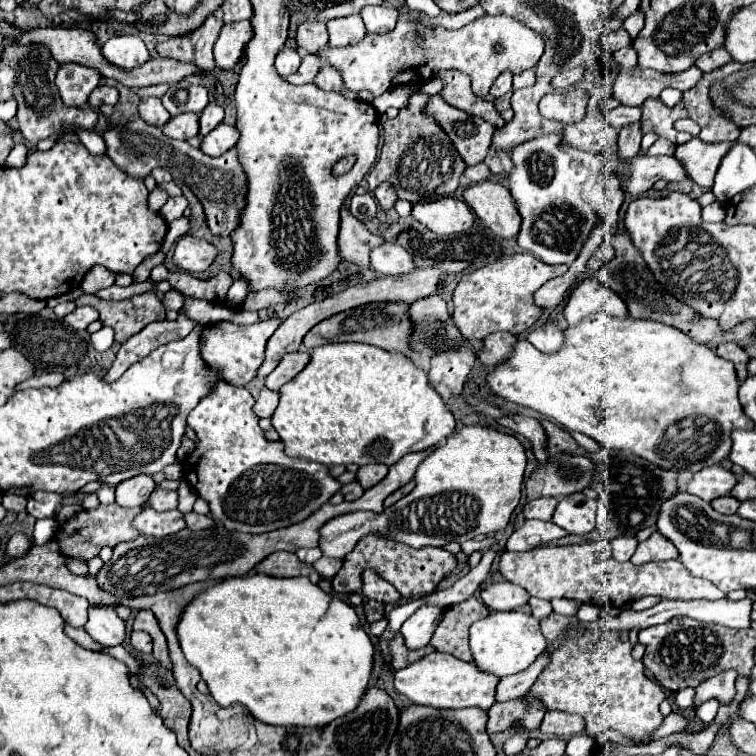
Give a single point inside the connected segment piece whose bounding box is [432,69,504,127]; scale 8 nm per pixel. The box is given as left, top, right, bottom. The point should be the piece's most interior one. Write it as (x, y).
(456, 91)

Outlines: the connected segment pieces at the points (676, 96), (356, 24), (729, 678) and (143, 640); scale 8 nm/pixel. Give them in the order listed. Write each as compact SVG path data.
M664 89L660 93L660 101L666 105L666 107L674 107L682 101L682 91L676 91L676 89Z
M350 15L344 19L328 21L328 31L330 31L330 43L328 43L330 47L354 45L356 41L362 41L366 35L366 27L360 15Z
M728 669L716 677L710 677L708 681L702 681L698 687L696 687L696 703L694 707L698 707L702 701L706 699L718 699L722 703L730 703L734 699L734 681L736 681L736 671L734 669Z
M134 631L134 633L130 635L130 641L132 641L134 651L138 651L138 653L142 653L142 655L150 655L150 653L152 653L152 639L150 639L148 633L144 633L144 631Z

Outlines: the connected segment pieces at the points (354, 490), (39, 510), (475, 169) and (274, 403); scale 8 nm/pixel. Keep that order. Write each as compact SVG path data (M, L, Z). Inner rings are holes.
M358 481L348 483L348 485L342 485L340 491L344 493L344 499L346 499L346 501L356 501L356 499L360 499L362 493L364 493L364 489L362 489L362 485L360 485Z
M34 493L28 499L28 513L36 519L52 517L56 509L62 505L64 497L57 493Z
M486 163L472 165L472 167L468 167L468 169L464 171L464 179L466 179L466 181L472 181L472 183L484 181L488 175L490 175L490 169L486 167Z
M262 389L258 401L256 401L256 415L258 417L272 417L272 413L276 411L278 407L278 393L276 391L270 391L270 389Z

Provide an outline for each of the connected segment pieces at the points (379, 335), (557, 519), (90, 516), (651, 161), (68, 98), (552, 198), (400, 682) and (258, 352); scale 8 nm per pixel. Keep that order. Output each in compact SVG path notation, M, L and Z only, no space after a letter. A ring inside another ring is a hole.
M378 303L378 305L364 305L358 309L350 309L338 315L332 315L330 319L324 319L322 323L318 323L316 327L312 327L312 331L304 337L304 347L306 349L314 349L326 343L342 343L342 341L358 341L358 343L368 343L374 347L380 347L384 351L400 351L400 353L408 353L408 333L412 329L412 325L408 325L408 315L406 315L406 307L408 305L396 305L396 303Z
M572 493L560 499L552 521L568 533L586 535L596 525L596 499L584 493Z
M100 505L98 509L84 509L80 511L74 519L66 521L58 531L56 531L56 541L60 543L60 549L64 555L68 557L76 557L76 559L92 559L94 555L100 553L100 549L104 545L110 545L110 547L116 547L118 543L122 541L128 541L128 539L136 539L138 537L138 531L132 529L130 521L132 517L142 511L142 507L136 507L136 509L124 509L120 505Z
M638 155L632 161L628 161L626 167L632 173L632 179L628 181L632 195L646 193L658 179L688 181L688 175L684 173L684 165L680 165L680 161L676 161L676 157Z
M62 63L56 73L60 97L68 107L82 107L98 83L100 73L78 63Z
M544 135L518 145L512 153L512 161L514 171L508 177L510 193L516 199L522 215L518 245L548 265L570 265L578 257L584 241L596 225L594 209L582 199L586 167L610 165L612 173L616 175L622 163L618 159L604 163L596 159L596 155L582 153L576 147L560 145L558 135Z
M430 653L408 667L396 671L394 687L406 695L412 703L418 705L432 705L438 709L466 709L466 707L480 707L490 709L496 703L496 685L500 677L492 673L482 673L476 665L460 661L450 653Z
M264 319L252 325L236 325L230 321L222 321L222 323L214 323L210 327L204 329L202 337L204 337L204 361L208 365L212 365L212 369L216 369L218 377L236 385L236 387L244 387L248 381L252 381L256 377L258 367L264 361L264 349L266 343L270 339L270 335L280 327L282 319Z

